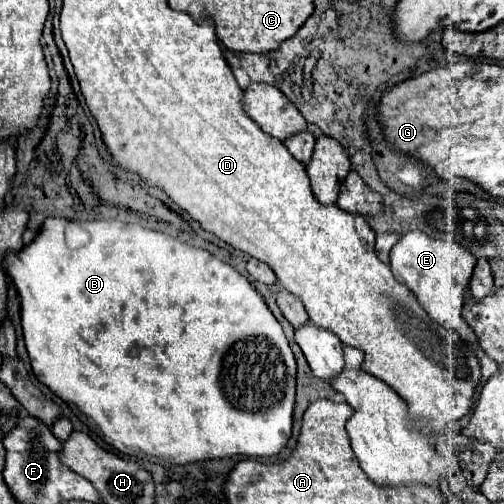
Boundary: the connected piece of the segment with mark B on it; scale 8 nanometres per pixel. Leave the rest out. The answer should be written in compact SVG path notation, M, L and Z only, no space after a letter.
M48 217L30 245L4 257L4 269L12 277L20 295L22 331L36 379L62 401L66 401L74 415L86 423L90 431L94 431L108 445L116 447L120 453L160 465L180 465L232 455L272 457L278 455L280 449L288 443L296 393L296 359L280 323L264 303L262 295L232 265L220 261L204 249L196 249L178 241L176 237L168 237L166 233L152 231L136 223L130 225L106 219L68 221Z

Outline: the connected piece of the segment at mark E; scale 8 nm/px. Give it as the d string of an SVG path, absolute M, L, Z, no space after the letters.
M410 231L402 235L390 253L390 267L394 277L418 297L422 309L430 315L432 321L458 333L460 339L466 341L470 347L476 345L478 339L472 327L468 327L468 323L464 321L462 307L474 265L476 265L476 257L472 257L458 243L432 239L420 231Z

